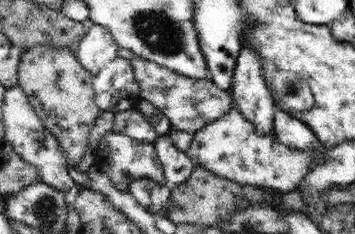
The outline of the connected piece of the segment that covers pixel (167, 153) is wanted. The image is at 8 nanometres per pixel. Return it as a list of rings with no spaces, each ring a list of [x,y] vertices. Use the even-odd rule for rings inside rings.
[[[171,126],[169,133],[158,136],[153,143],[158,159],[163,165],[165,183],[177,186],[183,184],[191,176],[194,166],[187,152],[179,150],[173,143],[171,132],[174,129]]]

